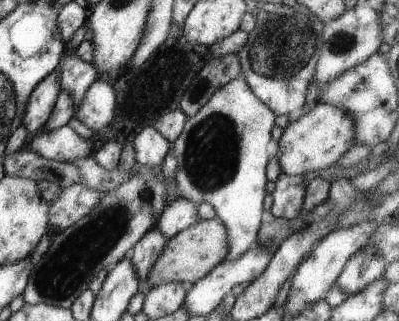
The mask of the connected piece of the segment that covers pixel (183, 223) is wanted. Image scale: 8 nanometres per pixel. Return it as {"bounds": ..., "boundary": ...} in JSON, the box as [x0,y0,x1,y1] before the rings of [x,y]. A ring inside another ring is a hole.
{"bounds":[156,195,198,240],"boundary":[[[180,195],[163,207],[156,219],[156,225],[166,240],[198,221],[197,207],[196,202]]]}

